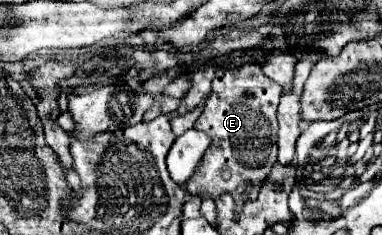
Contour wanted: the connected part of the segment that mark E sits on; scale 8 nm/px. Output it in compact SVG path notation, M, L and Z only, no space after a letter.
M255 63L241 65L235 69L227 69L227 67L217 69L217 77L213 79L213 93L207 99L203 113L195 121L195 129L205 131L211 137L211 145L207 147L201 165L197 167L193 177L187 181L187 191L191 195L197 195L201 199L217 199L223 191L231 193L235 199L235 219L239 219L239 213L241 213L247 199L257 199L259 189L263 187L263 183L271 175L273 165L277 163L277 151L279 151L277 149L277 133L279 133L277 105L279 105L279 97L281 97L281 87L277 87L277 83L273 83L261 71L261 67Z

